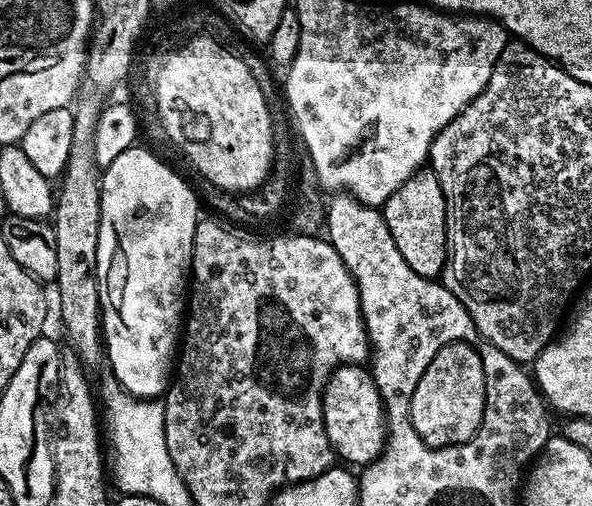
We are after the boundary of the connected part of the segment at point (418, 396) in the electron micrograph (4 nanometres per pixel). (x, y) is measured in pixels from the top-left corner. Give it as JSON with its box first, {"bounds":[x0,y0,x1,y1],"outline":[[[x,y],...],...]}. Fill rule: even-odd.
{"bounds":[407,345,489,453],"outline":[[[444,345],[421,369],[413,395],[407,395],[407,403],[411,403],[411,421],[407,429],[413,431],[423,449],[433,453],[459,449],[463,443],[467,445],[475,439],[475,433],[481,425],[489,425],[485,419],[481,419],[481,391],[481,357],[473,353],[472,347]]]}

